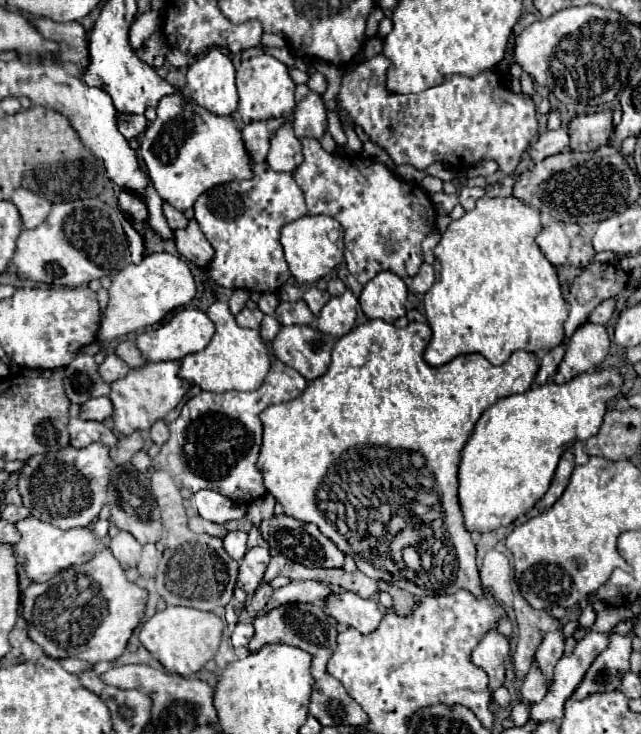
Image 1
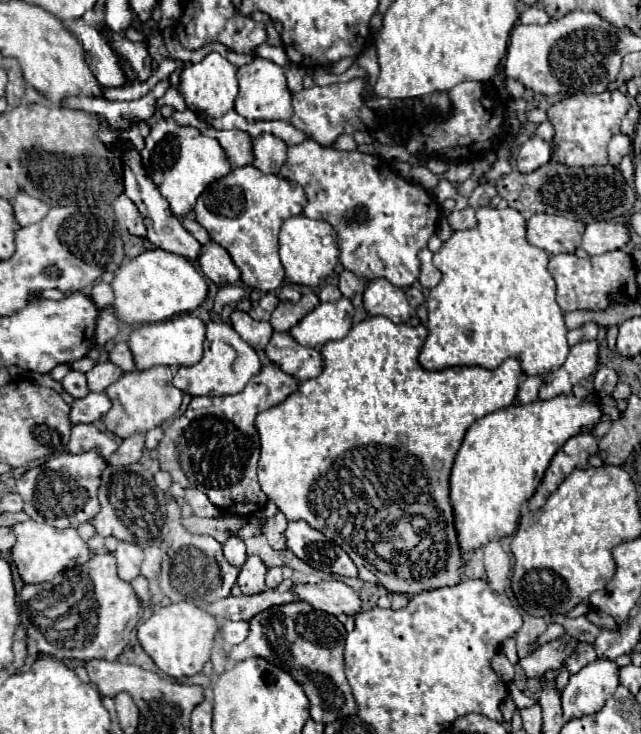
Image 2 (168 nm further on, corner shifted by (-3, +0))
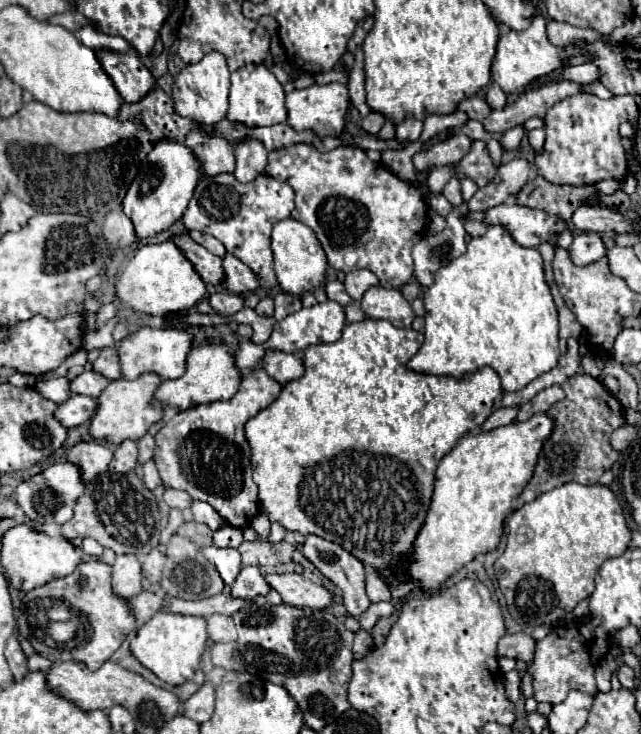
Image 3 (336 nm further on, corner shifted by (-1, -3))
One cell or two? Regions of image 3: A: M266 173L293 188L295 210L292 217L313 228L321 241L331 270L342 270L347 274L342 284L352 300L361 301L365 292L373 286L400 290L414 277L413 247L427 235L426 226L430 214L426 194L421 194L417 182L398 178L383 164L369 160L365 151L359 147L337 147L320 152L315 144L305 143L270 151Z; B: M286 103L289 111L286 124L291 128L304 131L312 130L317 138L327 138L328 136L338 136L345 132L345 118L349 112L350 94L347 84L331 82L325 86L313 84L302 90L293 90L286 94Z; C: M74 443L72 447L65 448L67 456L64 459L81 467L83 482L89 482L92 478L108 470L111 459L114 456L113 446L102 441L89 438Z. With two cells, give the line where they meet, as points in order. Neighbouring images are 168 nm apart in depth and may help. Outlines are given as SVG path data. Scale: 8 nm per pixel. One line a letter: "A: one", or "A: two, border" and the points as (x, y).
A: two, border (346, 273), (351, 269), (365, 268), (377, 278), (380, 284)
B: one
C: one

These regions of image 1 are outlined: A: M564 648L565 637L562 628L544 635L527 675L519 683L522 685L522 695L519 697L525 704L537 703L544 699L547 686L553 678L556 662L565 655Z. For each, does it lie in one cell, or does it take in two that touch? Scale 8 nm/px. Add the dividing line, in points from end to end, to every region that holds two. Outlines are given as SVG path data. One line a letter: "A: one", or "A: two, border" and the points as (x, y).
A: two, border (535, 658), (536, 665), (543, 672), (547, 684)

